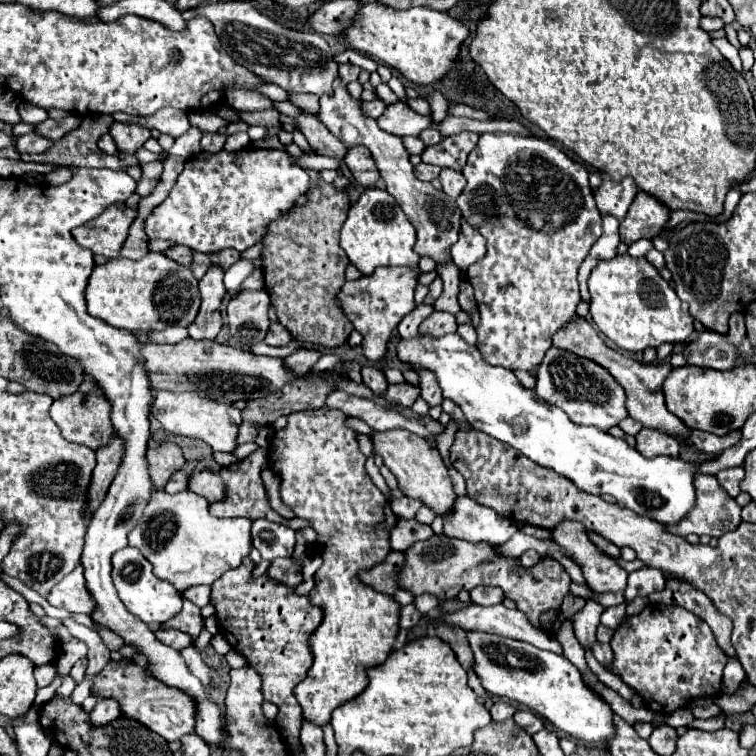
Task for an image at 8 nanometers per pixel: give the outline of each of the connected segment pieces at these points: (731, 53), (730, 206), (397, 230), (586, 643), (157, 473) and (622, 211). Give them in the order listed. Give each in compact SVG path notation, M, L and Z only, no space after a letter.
M712 39L712 43L718 47L718 51L732 63L732 67L742 73L742 61L738 57L738 49L728 41L728 39Z
M734 189L730 190L726 195L723 213L714 219L718 222L727 221L732 216L732 213L734 212L741 196L742 194L739 191Z
M366 189L360 199L350 207L348 219L342 225L340 233L340 247L346 251L350 263L362 273L370 275L376 267L388 265L402 265L402 267L416 267L420 257L414 253L416 233L410 221L404 217L402 209L394 197L390 197L384 189Z
M590 599L590 601L586 601L584 609L572 617L576 639L588 651L596 643L596 627L600 623L600 615L602 615L602 607Z
M164 441L158 447L148 449L148 463L150 463L150 477L154 481L154 489L164 489L166 481L172 477L174 471L182 469L186 459L182 449L176 443Z
M626 177L618 183L604 179L600 189L594 193L594 199L596 199L600 213L610 213L622 221L636 193L638 193L638 185L634 185L632 177Z

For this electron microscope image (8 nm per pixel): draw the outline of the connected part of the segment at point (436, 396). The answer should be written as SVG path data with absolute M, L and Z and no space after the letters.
M418 373L420 375L420 389L422 399L430 403L430 407L442 403L442 389L438 389L438 381L434 381L434 373Z

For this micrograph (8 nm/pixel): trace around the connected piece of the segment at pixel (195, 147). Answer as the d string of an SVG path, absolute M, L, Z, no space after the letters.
M191 126L184 135L175 139L175 143L168 151L168 154L183 159L190 159L192 155L201 152L200 141L203 134L203 131L200 131L197 127Z

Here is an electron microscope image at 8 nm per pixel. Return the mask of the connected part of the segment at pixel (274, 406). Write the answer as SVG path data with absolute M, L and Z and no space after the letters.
M300 380L287 383L272 395L260 397L258 401L246 401L242 409L242 425L238 429L238 445L252 443L256 435L256 423L262 427L272 425L280 415L290 415L292 409L318 409L324 407L324 399L330 393L330 387L308 385L308 381Z

